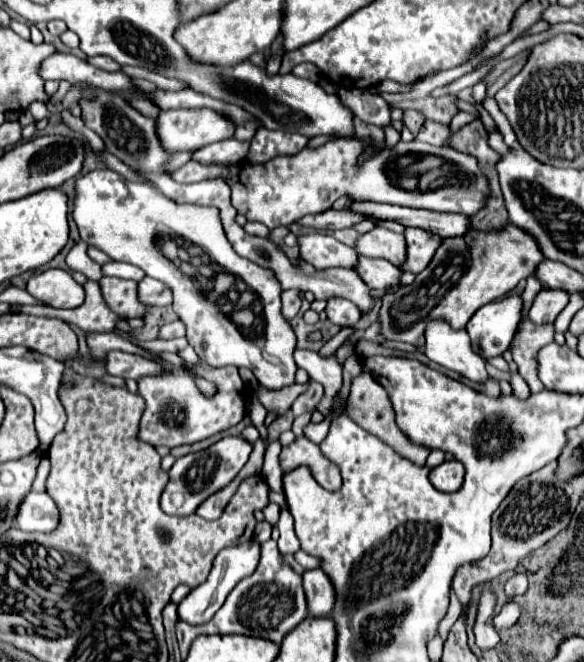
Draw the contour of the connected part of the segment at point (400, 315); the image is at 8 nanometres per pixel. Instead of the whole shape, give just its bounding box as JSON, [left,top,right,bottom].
[381,225,545,347]

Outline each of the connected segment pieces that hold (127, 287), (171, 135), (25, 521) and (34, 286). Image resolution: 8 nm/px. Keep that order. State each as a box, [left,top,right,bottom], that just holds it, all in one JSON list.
[[99,277,147,319],[155,109,235,155],[15,493,59,533],[27,269,85,309]]

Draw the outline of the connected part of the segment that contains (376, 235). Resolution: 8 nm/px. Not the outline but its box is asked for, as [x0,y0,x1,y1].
[353,227,407,267]

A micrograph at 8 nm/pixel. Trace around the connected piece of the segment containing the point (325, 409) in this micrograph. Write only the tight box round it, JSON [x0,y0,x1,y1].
[295,349,341,415]

